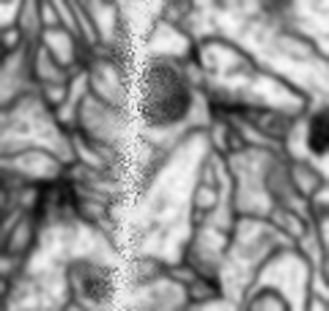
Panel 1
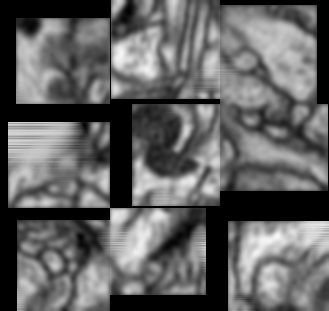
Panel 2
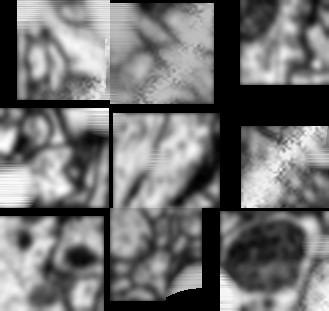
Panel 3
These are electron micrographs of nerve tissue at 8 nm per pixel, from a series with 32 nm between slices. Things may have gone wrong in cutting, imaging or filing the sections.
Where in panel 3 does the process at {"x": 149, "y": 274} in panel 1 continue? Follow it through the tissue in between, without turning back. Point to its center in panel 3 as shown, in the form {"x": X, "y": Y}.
{"x": 161, "y": 228}

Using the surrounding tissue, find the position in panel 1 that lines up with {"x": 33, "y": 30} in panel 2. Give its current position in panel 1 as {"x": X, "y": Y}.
{"x": 316, "y": 148}

